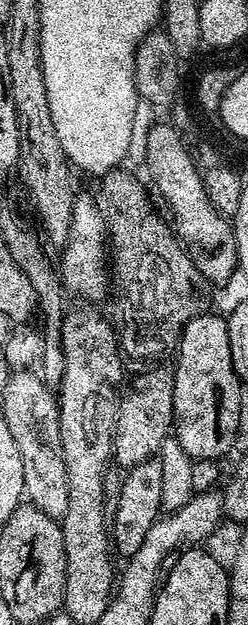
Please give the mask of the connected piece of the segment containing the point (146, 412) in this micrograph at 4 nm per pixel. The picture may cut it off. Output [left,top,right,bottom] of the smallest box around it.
[113,365,175,469]

